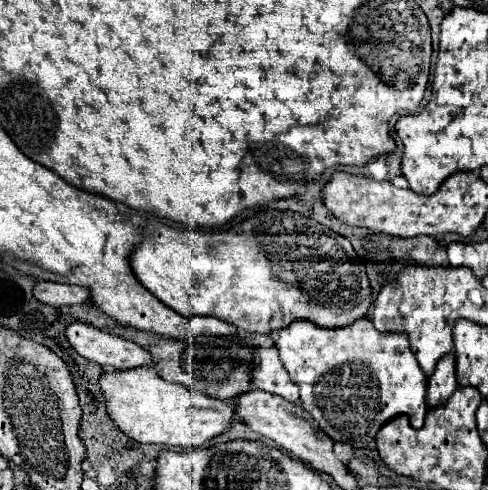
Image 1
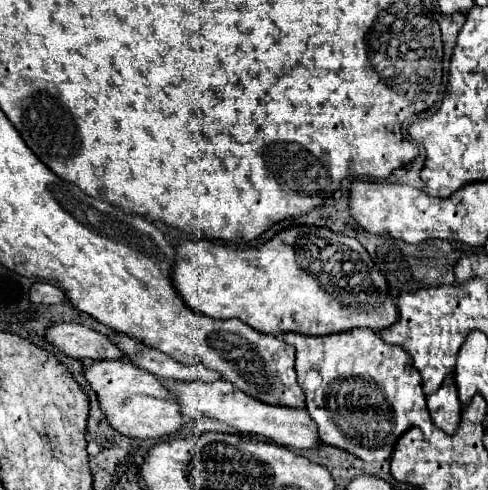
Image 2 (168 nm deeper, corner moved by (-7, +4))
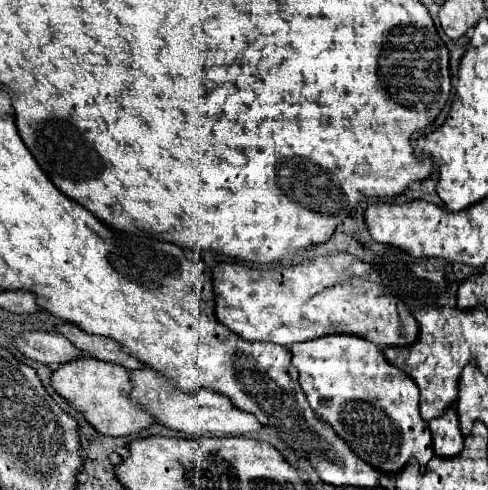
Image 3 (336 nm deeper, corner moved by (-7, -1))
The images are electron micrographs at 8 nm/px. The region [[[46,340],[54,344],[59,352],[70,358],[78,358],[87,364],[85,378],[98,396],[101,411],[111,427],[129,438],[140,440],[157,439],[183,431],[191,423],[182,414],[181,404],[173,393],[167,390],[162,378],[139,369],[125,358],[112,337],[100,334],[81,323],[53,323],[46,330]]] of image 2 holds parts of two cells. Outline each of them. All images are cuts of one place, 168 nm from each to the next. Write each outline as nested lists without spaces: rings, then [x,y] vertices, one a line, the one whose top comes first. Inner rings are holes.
[[[53,323],[46,330],[46,340],[48,343],[54,344],[59,349],[59,352],[64,353],[70,358],[78,358],[86,363],[99,361],[99,360],[120,360],[125,358],[121,349],[112,340],[112,337],[100,334],[84,326],[81,323]]]
[[[127,358],[89,362],[85,369],[85,378],[97,393],[99,406],[107,421],[123,436],[143,441],[159,440],[161,436],[171,438],[171,434],[183,431],[191,423],[182,414],[181,404],[167,390],[162,378],[139,369],[139,366]]]

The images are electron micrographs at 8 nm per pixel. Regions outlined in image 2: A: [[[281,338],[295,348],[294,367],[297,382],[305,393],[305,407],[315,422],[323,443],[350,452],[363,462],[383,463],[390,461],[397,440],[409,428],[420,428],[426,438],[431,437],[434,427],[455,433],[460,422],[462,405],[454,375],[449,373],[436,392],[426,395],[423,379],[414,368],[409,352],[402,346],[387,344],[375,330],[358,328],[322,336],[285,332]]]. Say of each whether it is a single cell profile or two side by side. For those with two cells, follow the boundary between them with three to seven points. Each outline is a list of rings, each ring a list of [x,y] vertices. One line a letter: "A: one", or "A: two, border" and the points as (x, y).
A: two, border (427, 395), (427, 408), (434, 426)

